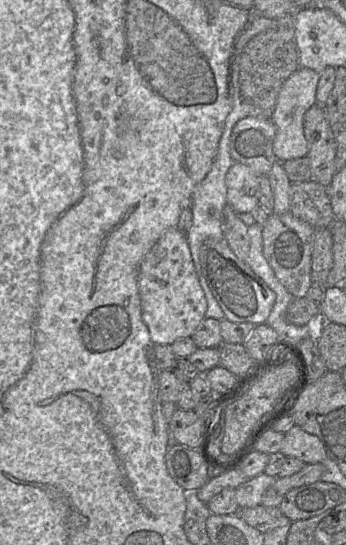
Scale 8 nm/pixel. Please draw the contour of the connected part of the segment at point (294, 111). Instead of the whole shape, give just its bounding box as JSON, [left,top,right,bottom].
[271,67,320,161]

